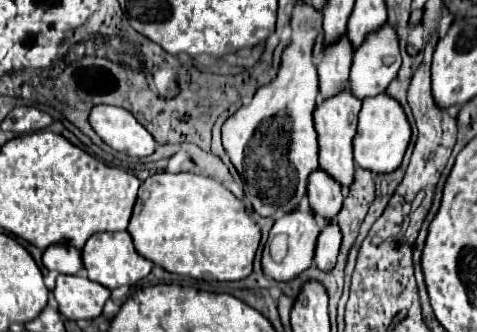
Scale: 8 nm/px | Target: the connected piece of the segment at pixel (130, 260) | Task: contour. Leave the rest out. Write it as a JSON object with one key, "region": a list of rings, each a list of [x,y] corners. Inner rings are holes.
{"region":[[[120,231],[120,233],[96,233],[92,235],[86,245],[82,247],[82,261],[84,261],[84,269],[86,269],[86,275],[108,287],[108,289],[114,289],[114,287],[122,287],[122,285],[134,285],[136,281],[144,279],[150,269],[152,269],[152,263],[148,259],[144,259],[132,245],[132,237],[128,235],[128,231]]]}

